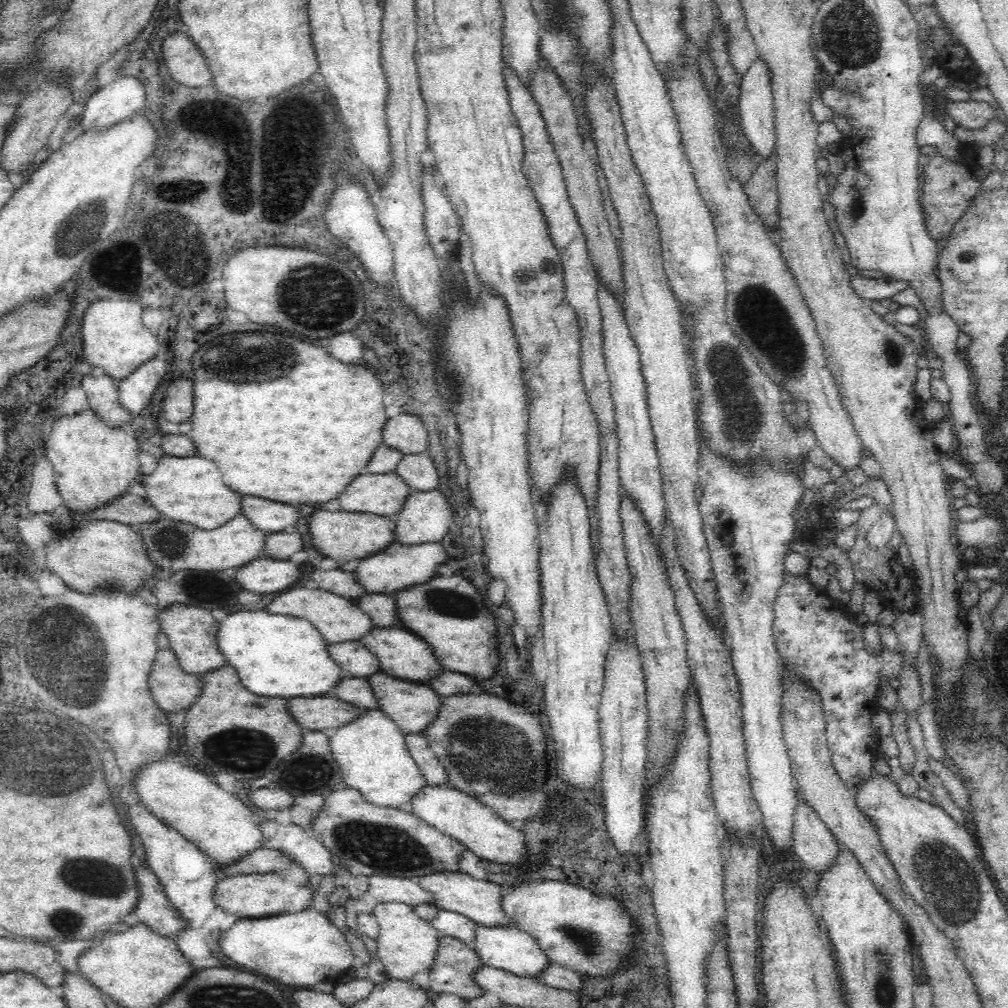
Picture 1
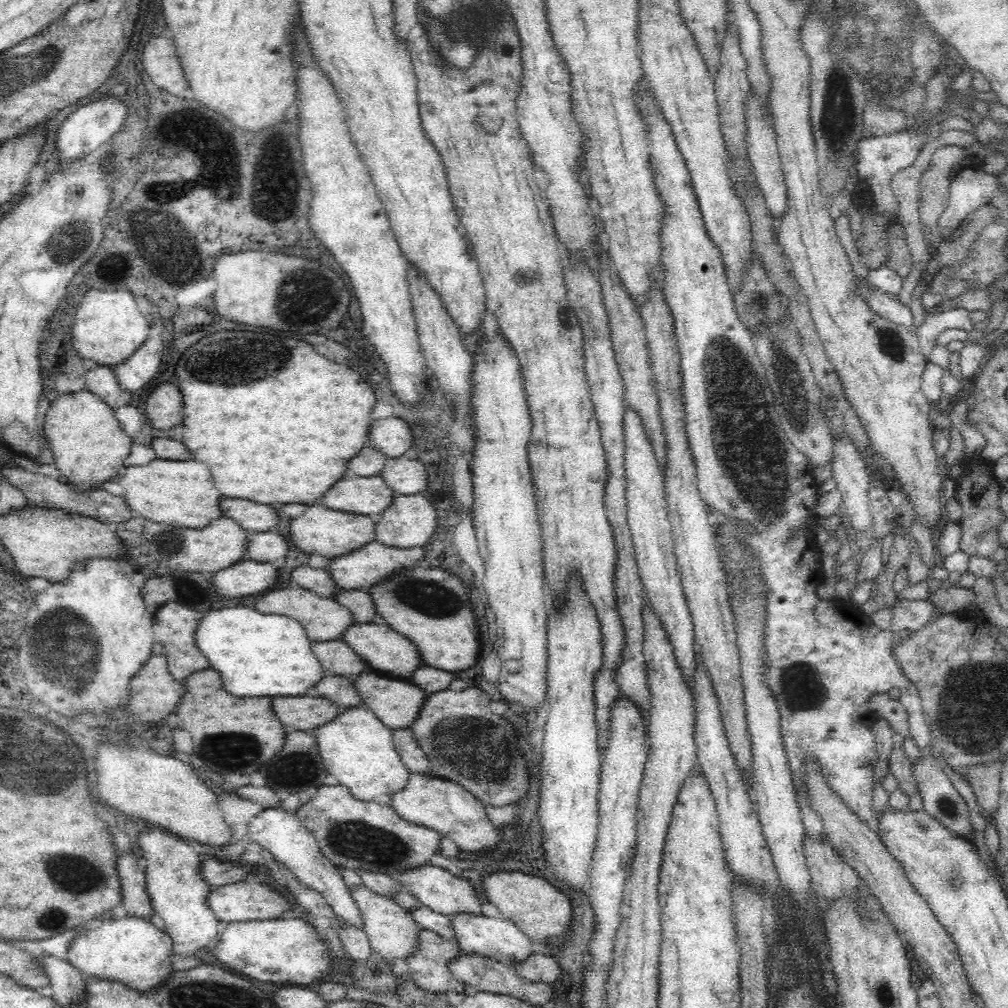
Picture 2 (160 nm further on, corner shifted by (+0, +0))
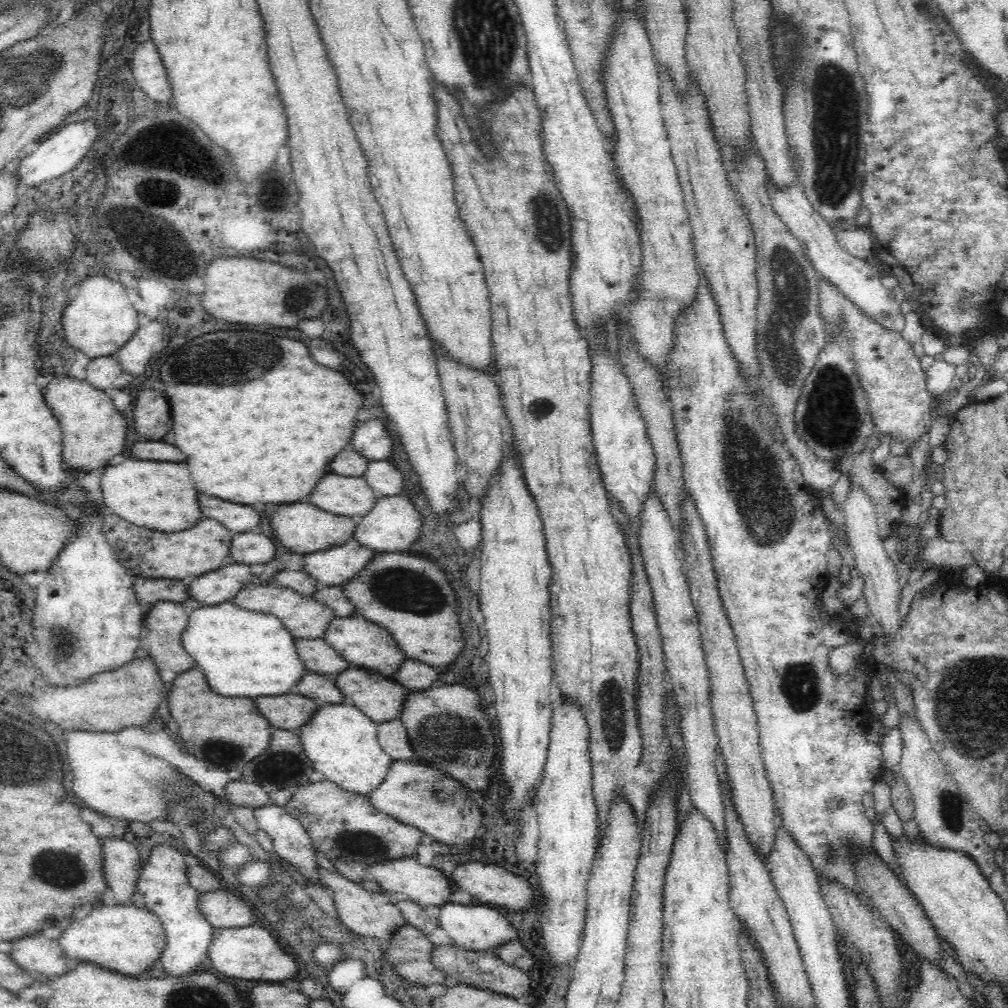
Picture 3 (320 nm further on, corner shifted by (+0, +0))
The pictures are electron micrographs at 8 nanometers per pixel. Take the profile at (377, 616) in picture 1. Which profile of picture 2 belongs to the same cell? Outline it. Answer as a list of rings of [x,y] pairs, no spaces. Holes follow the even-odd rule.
[[[339,589],[332,594],[332,599],[352,613],[355,623],[373,623],[379,620],[370,595],[363,589]]]

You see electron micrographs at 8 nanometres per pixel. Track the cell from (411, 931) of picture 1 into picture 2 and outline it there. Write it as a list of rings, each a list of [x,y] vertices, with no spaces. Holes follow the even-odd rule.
[[[363,885],[348,887],[348,895],[354,899],[356,909],[360,909],[360,928],[366,933],[372,950],[379,952],[382,959],[388,962],[395,958],[408,959],[413,954],[416,950],[416,932],[420,928],[406,909],[390,897],[372,892]]]

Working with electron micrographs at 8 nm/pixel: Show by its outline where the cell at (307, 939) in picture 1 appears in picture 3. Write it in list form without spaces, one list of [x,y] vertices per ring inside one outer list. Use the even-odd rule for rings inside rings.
[[[245,926],[213,929],[212,940],[207,948],[207,957],[220,974],[244,978],[244,980],[278,982],[278,980],[290,980],[298,972],[298,966],[290,956],[290,952],[282,948],[278,938],[274,938],[274,934],[270,934],[268,928]]]

